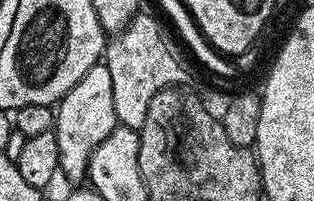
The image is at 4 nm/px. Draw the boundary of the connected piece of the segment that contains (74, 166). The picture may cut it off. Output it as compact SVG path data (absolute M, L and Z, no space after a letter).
M98 62L95 66L91 66L91 70L87 70L87 74L83 74L83 78L79 78L79 82L75 82L75 86L71 86L69 93L56 105L55 131L59 142L60 175L66 176L69 180L84 181L95 146L99 146L99 142L103 142L103 138L107 138L107 134L111 134L111 130L115 130L118 126L115 114L115 93L111 90L111 70L107 70L104 62Z

